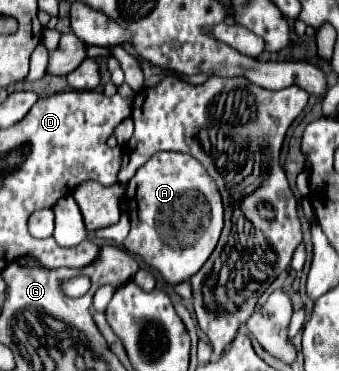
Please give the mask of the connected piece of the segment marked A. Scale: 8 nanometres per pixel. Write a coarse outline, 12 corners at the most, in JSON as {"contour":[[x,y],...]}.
{"contour":[[160,151],[136,171],[122,243],[172,285],[224,227],[194,157]]}

